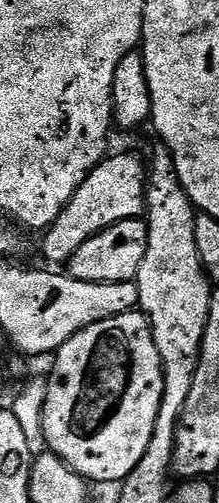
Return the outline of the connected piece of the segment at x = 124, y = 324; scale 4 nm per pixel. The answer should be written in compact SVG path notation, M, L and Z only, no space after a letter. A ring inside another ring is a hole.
M141 310L125 312L116 318L108 318L104 322L96 322L88 326L80 334L68 338L64 346L59 348L53 357L54 369L48 373L47 398L43 408L43 434L46 439L46 447L55 456L59 456L70 469L87 482L115 482L120 484L126 480L128 474L136 468L138 462L147 452L148 443L151 441L152 432L155 429L156 415L160 410L160 398L164 394L164 374L160 354L156 350L156 342L150 333L150 323L147 322L145 314Z

